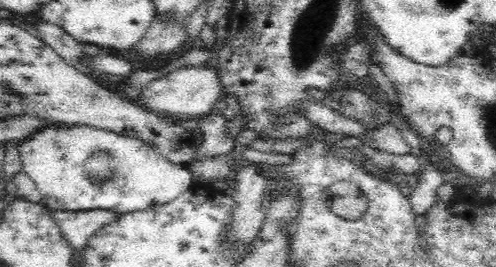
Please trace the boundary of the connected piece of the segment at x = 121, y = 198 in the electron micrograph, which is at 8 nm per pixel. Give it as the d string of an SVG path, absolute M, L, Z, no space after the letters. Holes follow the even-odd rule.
M86 125L48 126L24 138L19 144L19 153L23 172L35 182L40 191L42 203L51 210L114 210L129 213L139 210L148 210L153 206L162 205L178 198L182 193L195 187L192 173L185 164L174 164L164 158L155 148L148 146L139 138L116 134L110 130L98 129ZM106 150L116 158L116 170L112 178L100 180L86 174L88 158L98 152Z

